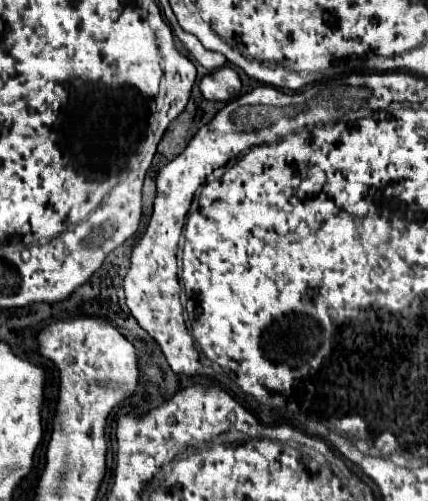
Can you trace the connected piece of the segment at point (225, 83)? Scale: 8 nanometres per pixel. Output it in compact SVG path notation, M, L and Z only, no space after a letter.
M231 66L209 72L199 84L207 100L233 100L241 92L241 78Z

